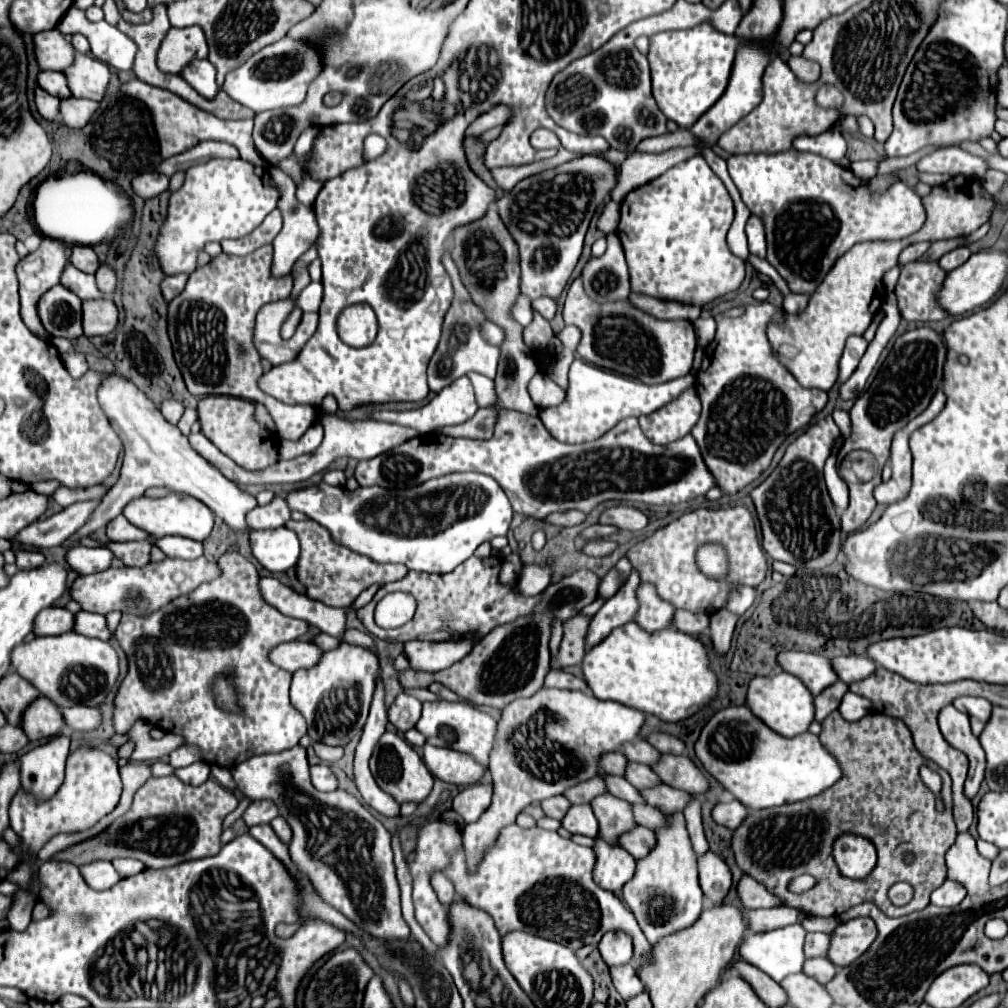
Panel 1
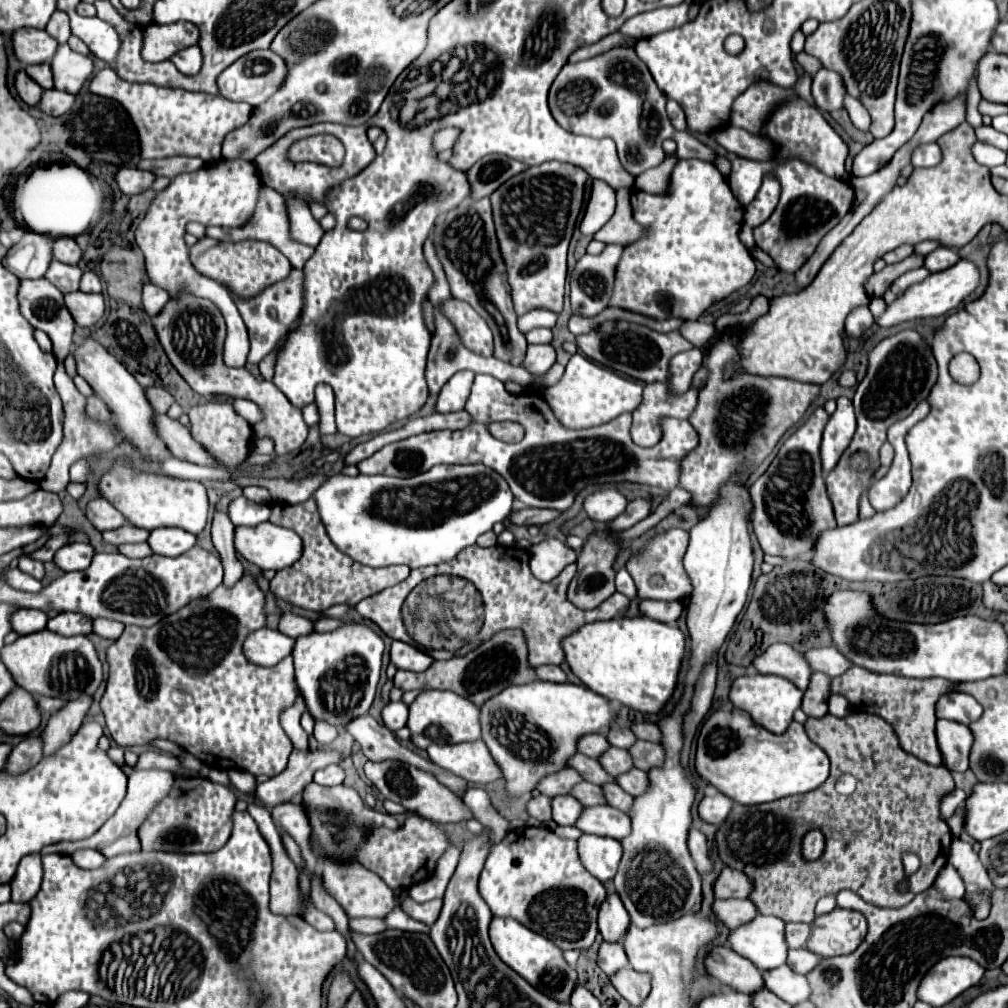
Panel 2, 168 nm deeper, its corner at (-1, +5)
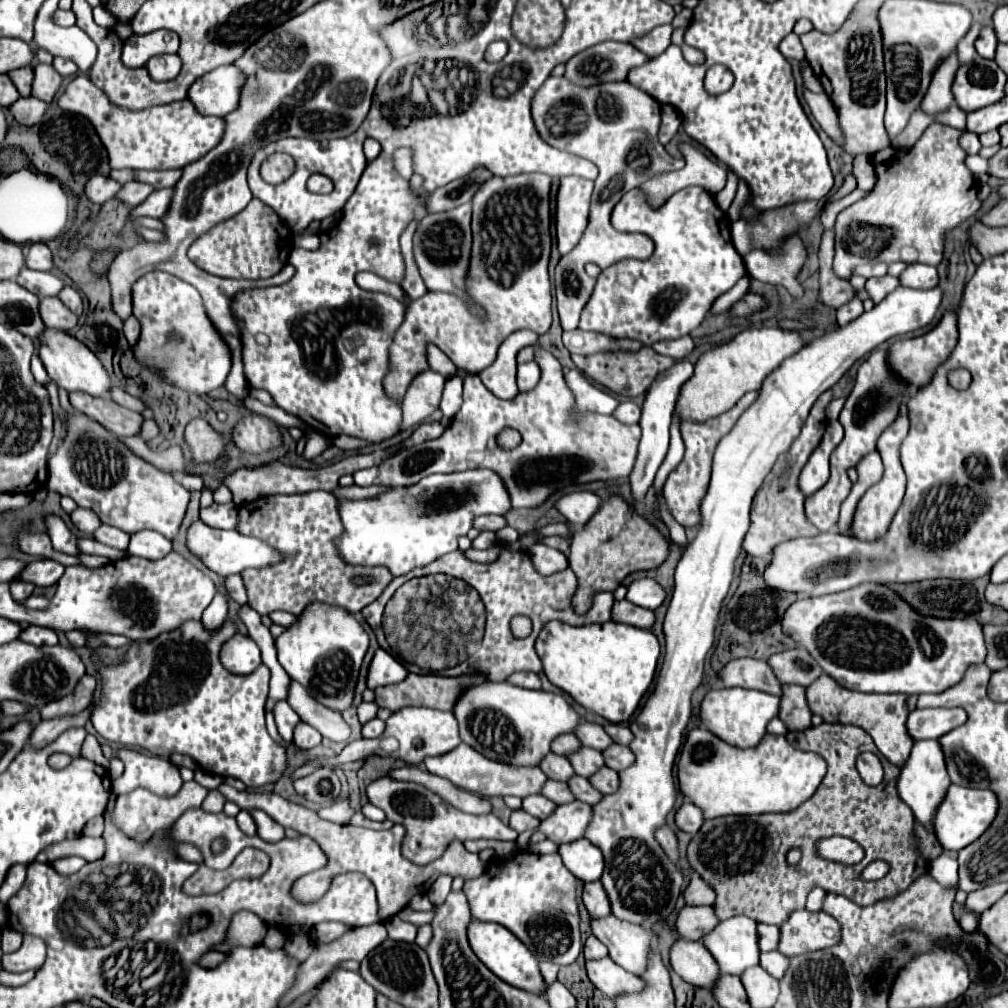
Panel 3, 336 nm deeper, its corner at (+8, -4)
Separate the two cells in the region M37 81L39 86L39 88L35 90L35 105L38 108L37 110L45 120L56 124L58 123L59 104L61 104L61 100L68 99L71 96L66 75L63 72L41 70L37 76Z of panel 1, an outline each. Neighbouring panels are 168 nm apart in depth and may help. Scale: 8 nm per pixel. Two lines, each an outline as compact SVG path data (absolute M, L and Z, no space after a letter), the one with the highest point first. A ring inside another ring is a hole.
M41 70L37 76L38 86L47 91L50 96L59 97L60 100L71 96L70 87L63 72Z
M37 88L35 90L35 101L39 114L45 120L51 122L52 124L58 123L59 104L61 104L59 97L50 96L47 91Z

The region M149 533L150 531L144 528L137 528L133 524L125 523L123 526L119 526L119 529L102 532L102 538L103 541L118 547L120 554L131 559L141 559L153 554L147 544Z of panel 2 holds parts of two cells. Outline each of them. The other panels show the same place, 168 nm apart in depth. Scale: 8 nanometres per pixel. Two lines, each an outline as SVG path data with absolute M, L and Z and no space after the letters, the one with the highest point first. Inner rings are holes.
M125 523L119 526L119 529L106 530L102 532L103 541L119 547L119 545L127 545L131 543L142 543L147 541L150 531L144 528L137 528L133 524Z
M147 541L142 543L131 543L127 545L119 545L118 551L120 554L128 556L131 559L146 558L146 556L152 556L153 551L151 550Z

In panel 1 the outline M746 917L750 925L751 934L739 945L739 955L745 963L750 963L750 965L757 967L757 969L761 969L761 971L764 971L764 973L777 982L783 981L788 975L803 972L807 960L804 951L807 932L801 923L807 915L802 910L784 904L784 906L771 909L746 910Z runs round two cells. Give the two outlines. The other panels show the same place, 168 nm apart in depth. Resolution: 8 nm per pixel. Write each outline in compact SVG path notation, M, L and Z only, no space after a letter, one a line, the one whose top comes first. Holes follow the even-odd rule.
M784 904L771 909L746 910L746 917L751 933L763 933L789 925L794 926L794 923L802 923L807 915L802 910Z
M794 923L794 926L789 925L763 933L751 933L739 945L739 955L745 963L761 969L774 981L783 981L788 975L803 972L807 960L804 951L806 934L806 928L801 923Z

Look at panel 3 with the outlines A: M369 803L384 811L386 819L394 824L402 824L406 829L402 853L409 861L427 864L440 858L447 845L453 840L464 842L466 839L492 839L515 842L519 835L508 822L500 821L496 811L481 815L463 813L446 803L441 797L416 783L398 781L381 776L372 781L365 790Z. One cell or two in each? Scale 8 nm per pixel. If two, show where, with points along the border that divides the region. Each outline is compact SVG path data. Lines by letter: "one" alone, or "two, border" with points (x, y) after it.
A: one

